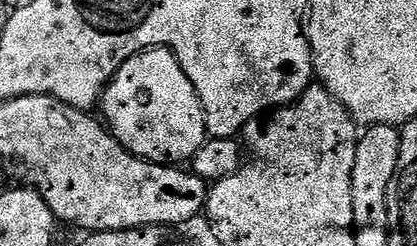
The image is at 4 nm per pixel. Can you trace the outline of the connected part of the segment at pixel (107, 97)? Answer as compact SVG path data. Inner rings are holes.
M164 46L139 52L130 60L125 61L105 88L99 101L99 108L105 111L103 120L113 137L133 155L147 160L154 162L188 161L207 139L205 115L201 109L195 86L181 69L181 63L177 57Z

